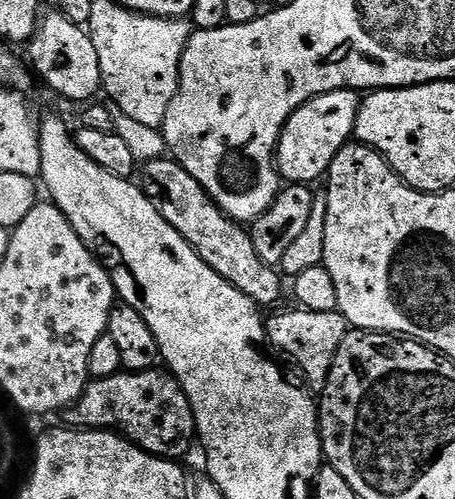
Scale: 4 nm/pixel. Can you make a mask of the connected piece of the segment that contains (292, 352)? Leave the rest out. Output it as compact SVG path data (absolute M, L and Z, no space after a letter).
M337 309L333 311L294 310L283 311L280 315L266 320L266 342L272 343L281 354L288 355L303 370L303 375L307 378L308 383L306 386L312 392L319 393L327 384L327 378L331 372L333 361L337 357L337 349L341 345L341 341L349 334L349 324Z

